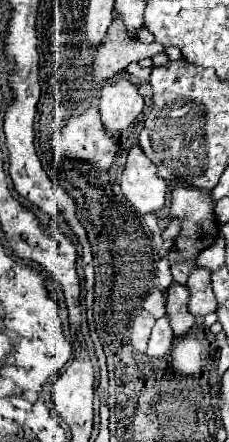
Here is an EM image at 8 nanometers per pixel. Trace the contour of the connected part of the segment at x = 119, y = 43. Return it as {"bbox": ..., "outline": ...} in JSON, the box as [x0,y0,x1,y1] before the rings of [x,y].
{"bbox":[92,21,164,83],"outline":[[[114,21],[108,29],[108,35],[102,41],[102,47],[98,51],[98,57],[94,61],[92,77],[96,83],[114,77],[116,73],[124,71],[132,61],[140,61],[144,57],[154,57],[158,53],[164,53],[164,45],[152,43],[142,45],[138,41],[132,41],[128,33],[124,31],[120,21]]]}

